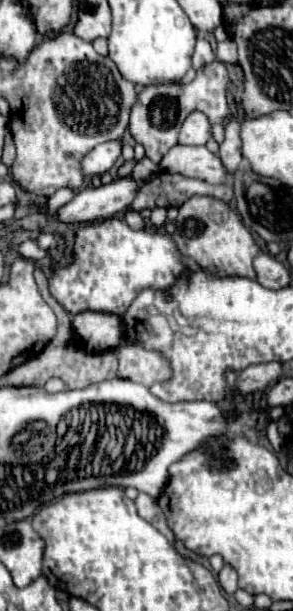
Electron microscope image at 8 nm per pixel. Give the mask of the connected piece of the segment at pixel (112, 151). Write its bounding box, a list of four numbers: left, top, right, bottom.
[83,140,121,174]

